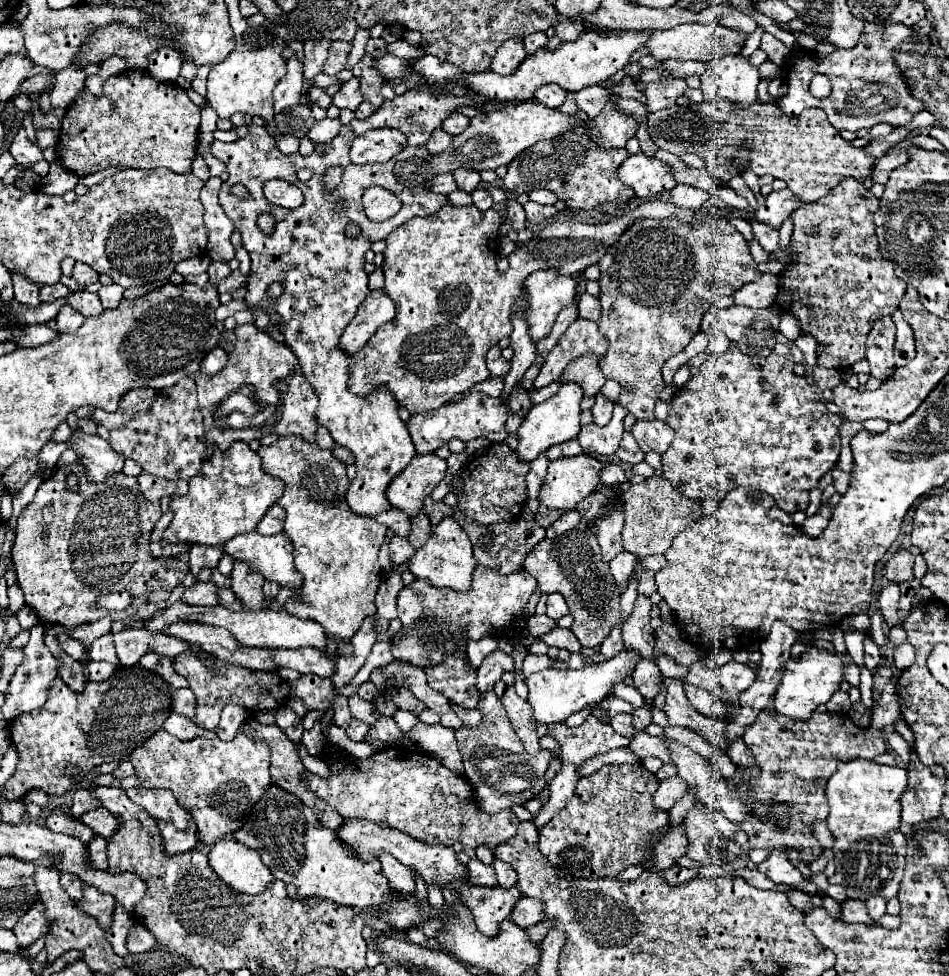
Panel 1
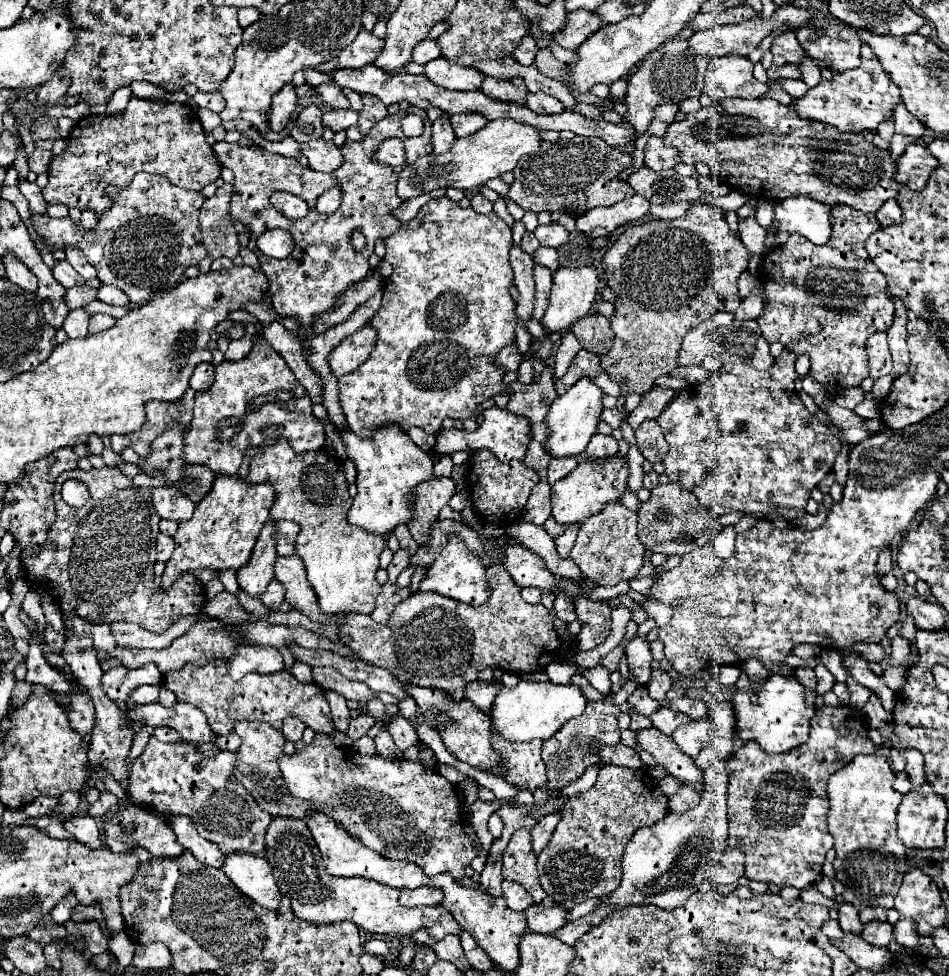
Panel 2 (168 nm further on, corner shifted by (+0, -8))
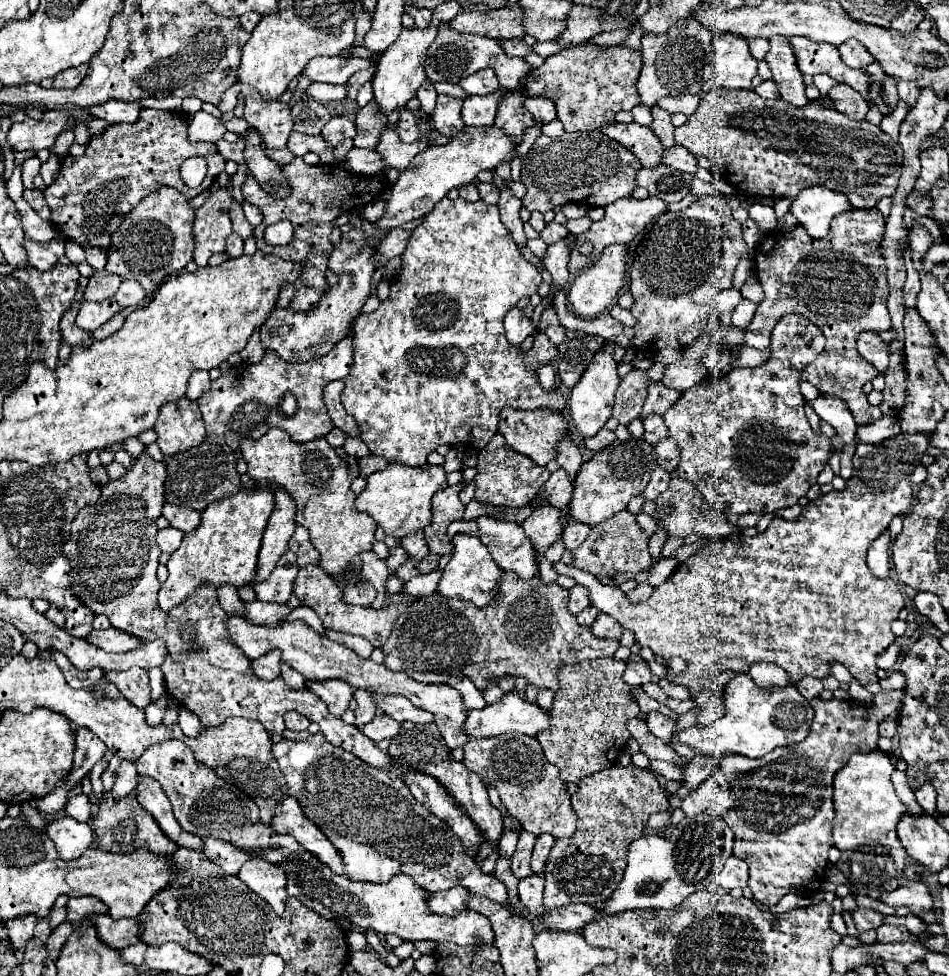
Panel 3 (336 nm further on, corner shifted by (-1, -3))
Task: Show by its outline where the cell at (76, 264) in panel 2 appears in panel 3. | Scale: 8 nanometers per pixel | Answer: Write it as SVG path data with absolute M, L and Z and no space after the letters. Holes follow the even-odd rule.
M25 189L23 191L23 199L39 213L41 219L49 219L51 217L51 209L47 207L47 203L43 199L43 191L41 189Z

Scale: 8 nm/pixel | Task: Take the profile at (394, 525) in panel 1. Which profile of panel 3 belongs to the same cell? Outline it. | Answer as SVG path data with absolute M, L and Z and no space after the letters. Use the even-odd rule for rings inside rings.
M415 531L415 533L411 533L411 535L405 535L405 537L401 539L401 545L403 545L405 551L409 553L409 557L413 557L413 559L417 559L417 561L421 561L421 559L429 553L427 543L425 543L425 537L423 537L421 531Z

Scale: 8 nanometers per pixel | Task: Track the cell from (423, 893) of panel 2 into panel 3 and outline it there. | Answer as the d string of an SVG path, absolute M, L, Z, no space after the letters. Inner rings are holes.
M451 887L439 893L427 893L427 907L439 915L455 915L465 909L469 891L465 887Z

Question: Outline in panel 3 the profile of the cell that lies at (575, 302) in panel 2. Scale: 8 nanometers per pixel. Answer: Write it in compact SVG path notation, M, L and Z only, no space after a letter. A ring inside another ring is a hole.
M609 245L595 263L579 271L579 275L575 277L575 281L567 291L567 305L575 315L597 317L615 303L619 289L625 285L625 257L627 257L627 245Z

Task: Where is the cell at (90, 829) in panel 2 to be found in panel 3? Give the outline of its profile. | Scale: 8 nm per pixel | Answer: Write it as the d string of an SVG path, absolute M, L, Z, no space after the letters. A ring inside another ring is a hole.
M69 815L55 819L47 825L45 833L53 839L61 859L75 859L87 847L93 845L93 827L89 823L79 823Z

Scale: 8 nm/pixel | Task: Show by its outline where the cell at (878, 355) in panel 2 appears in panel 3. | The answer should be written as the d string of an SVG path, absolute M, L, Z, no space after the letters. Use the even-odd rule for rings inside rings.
M867 331L861 333L857 339L857 351L861 353L861 357L865 357L879 373L885 373L887 365L889 365L889 349L885 345L885 341L879 337L879 333L875 331Z

